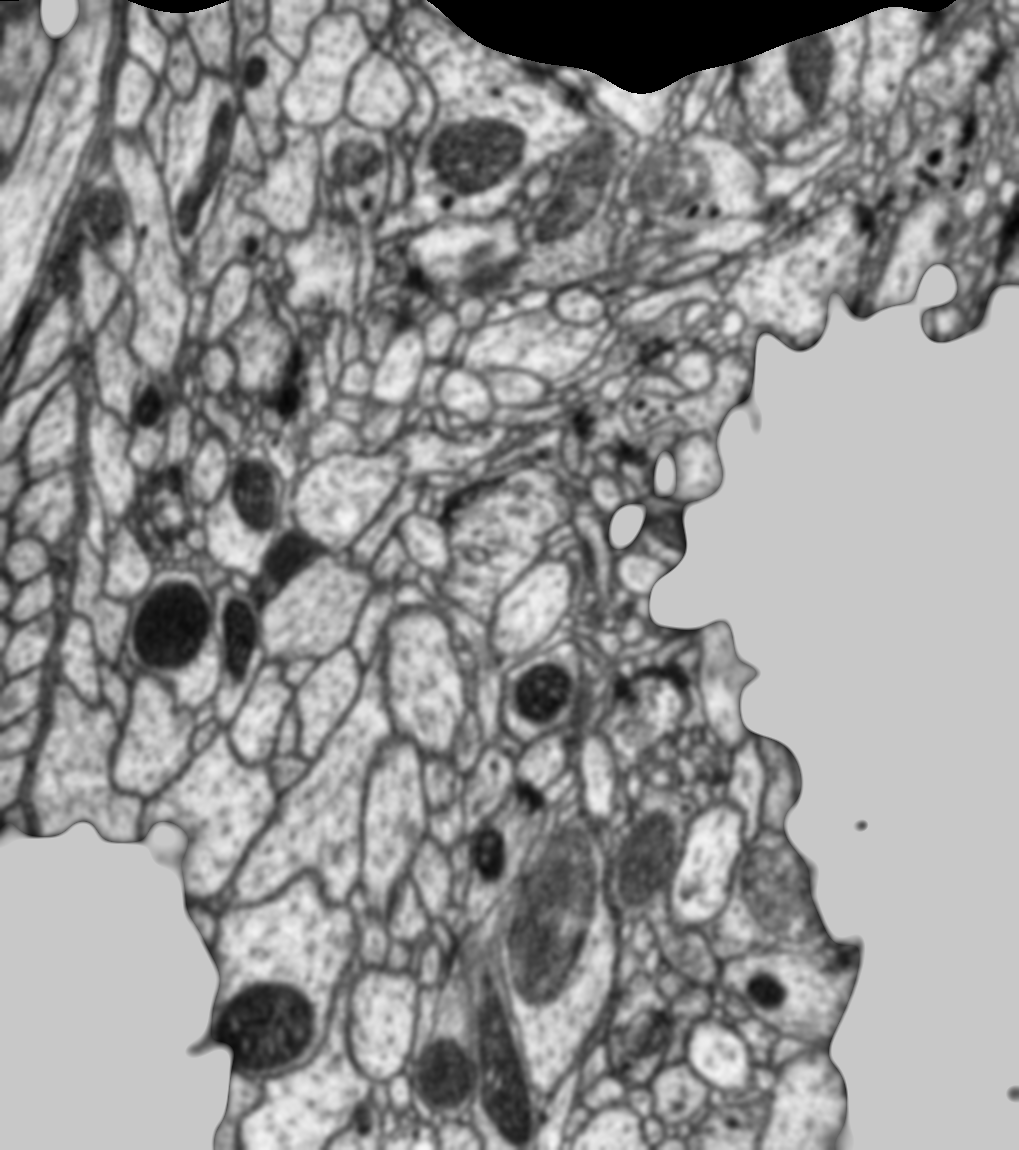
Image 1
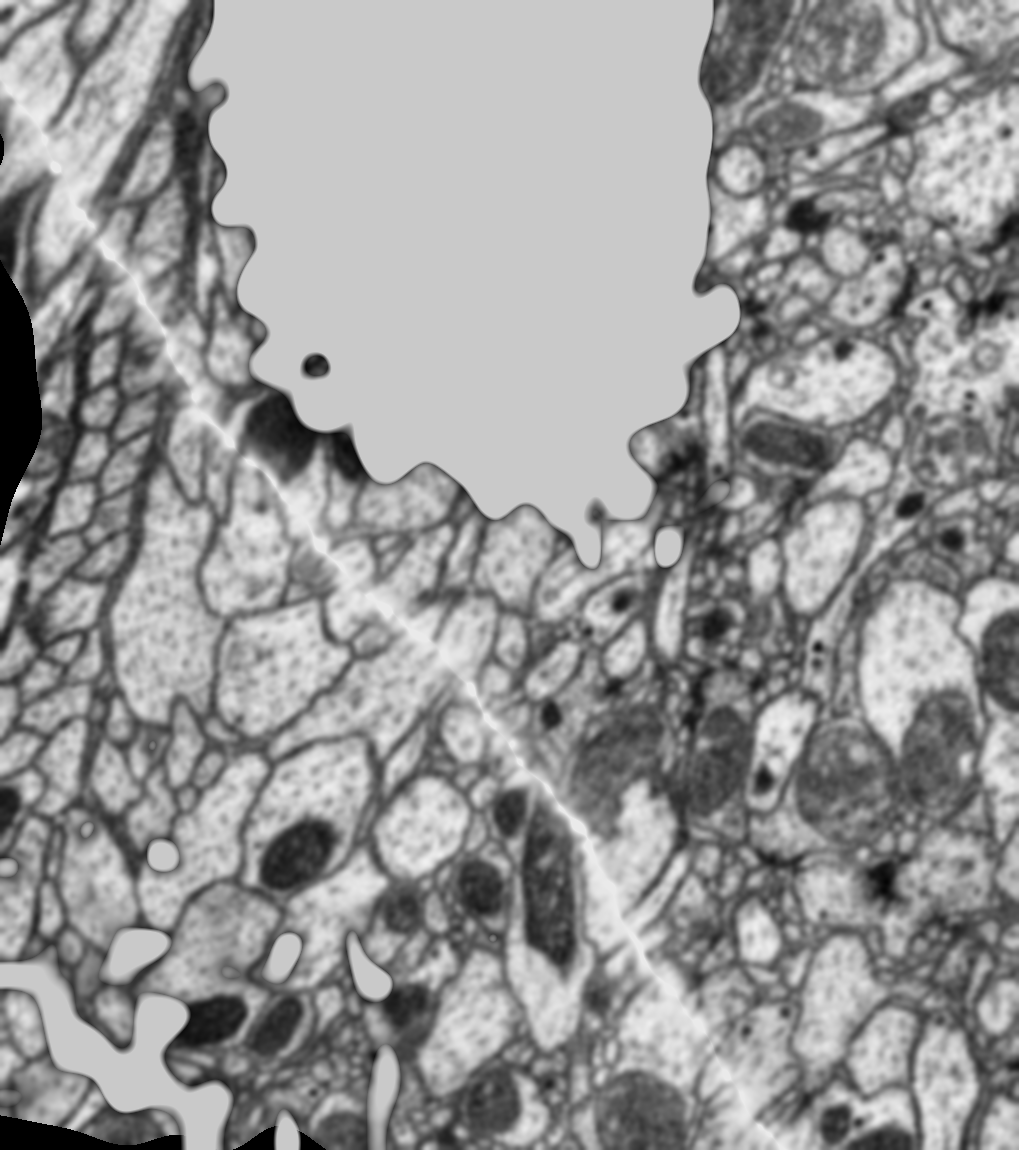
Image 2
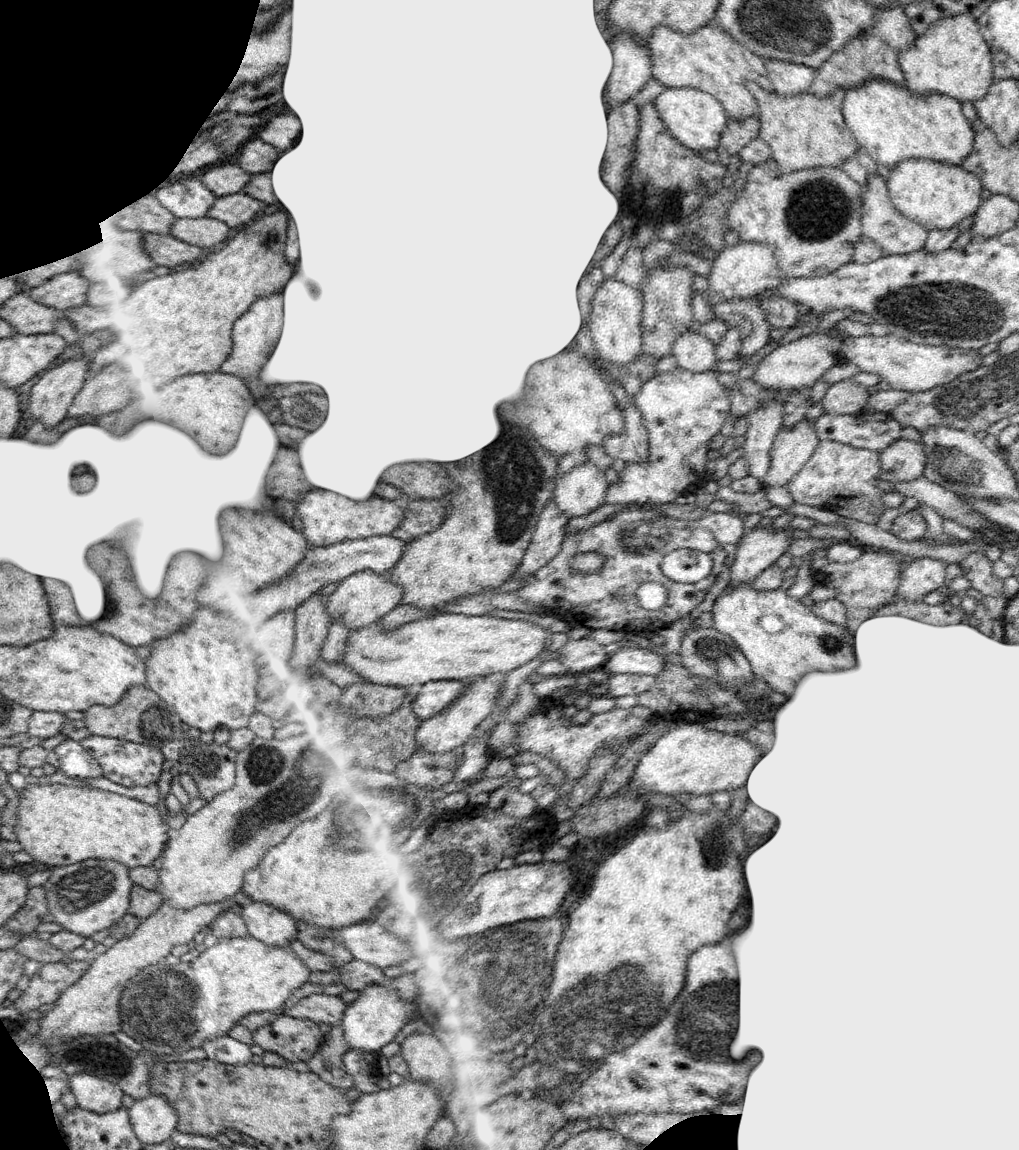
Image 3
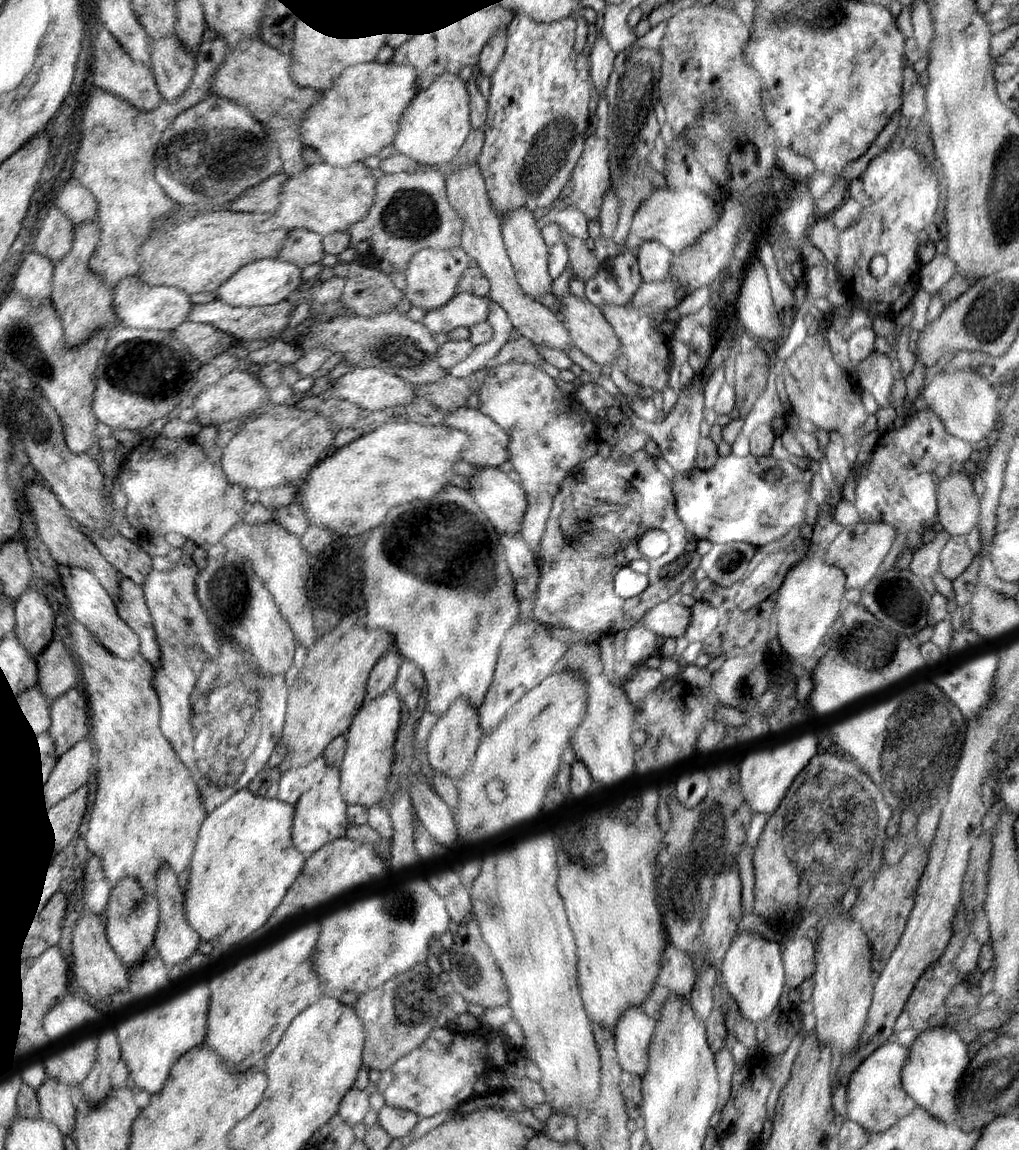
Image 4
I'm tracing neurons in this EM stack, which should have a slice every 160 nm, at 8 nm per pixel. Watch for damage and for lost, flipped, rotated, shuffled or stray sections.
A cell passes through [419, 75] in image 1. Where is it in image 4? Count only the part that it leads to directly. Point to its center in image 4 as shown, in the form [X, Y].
[491, 57]

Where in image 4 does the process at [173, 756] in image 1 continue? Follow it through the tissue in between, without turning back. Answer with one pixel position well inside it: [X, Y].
[223, 720]

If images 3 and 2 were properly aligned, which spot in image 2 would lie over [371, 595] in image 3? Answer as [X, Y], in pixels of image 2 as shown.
[474, 597]

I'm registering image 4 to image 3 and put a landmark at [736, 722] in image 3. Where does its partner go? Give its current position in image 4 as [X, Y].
[796, 590]

